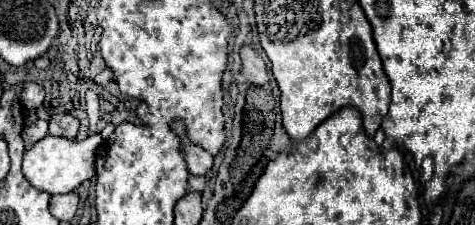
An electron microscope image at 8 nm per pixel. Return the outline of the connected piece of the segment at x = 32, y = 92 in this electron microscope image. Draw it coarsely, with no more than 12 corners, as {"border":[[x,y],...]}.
{"border":[[24,83],[20,103],[36,109],[44,103],[44,89],[38,83]]}

